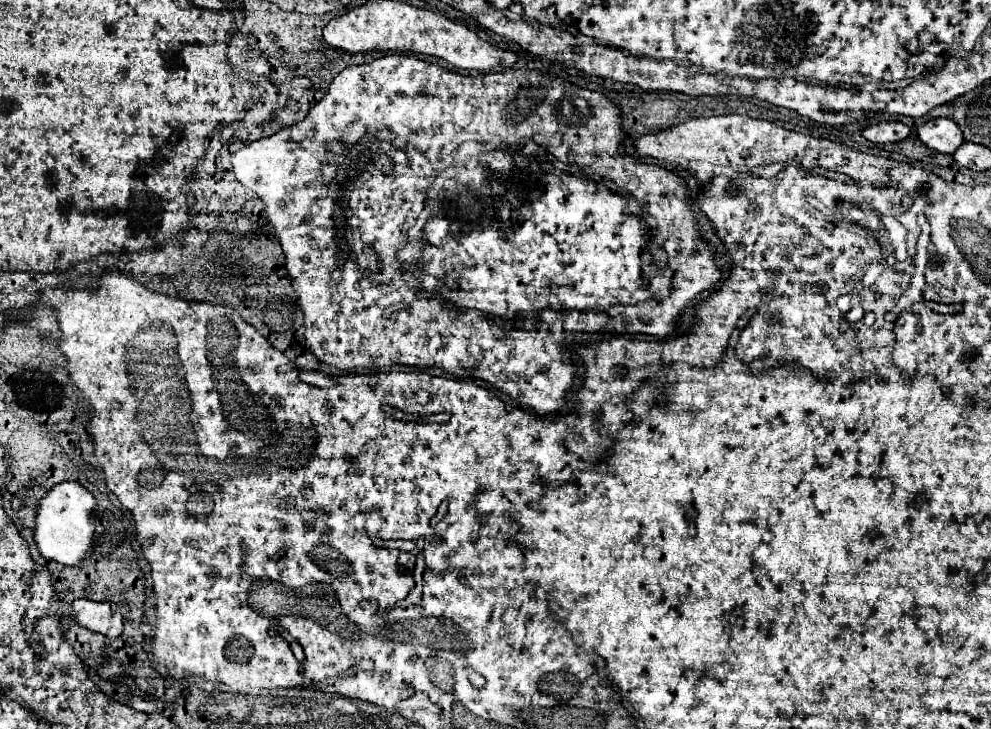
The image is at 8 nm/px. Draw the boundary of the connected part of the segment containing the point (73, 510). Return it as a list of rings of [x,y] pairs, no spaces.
[[[61,481],[53,485],[37,503],[35,515],[35,543],[45,559],[53,559],[63,565],[79,565],[91,547],[95,531],[93,523],[95,497],[75,481]]]

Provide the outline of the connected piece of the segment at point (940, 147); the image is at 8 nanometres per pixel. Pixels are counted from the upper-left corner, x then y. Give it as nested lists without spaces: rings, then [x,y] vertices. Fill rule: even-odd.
[[[939,117],[931,119],[917,129],[917,137],[931,149],[939,153],[955,153],[955,149],[963,143],[963,133],[953,119]]]

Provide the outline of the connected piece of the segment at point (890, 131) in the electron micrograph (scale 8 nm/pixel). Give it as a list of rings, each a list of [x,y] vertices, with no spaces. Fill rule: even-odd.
[[[887,121],[887,123],[877,123],[867,129],[863,129],[863,137],[873,143],[897,143],[907,139],[911,129],[899,121]]]

